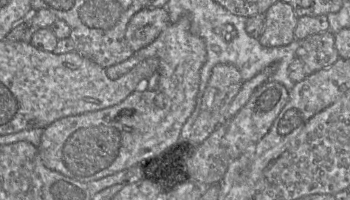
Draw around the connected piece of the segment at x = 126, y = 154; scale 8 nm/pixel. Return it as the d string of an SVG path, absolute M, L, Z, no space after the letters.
M182 16L175 23L170 23L152 43L134 52L127 60L106 68L107 76L115 80L147 58L159 59L158 70L147 81L148 89L135 90L115 106L63 117L44 128L38 146L43 164L66 177L89 183L137 164L143 167L148 162L156 161L164 150L179 143L182 127L196 106L200 71L207 58L204 40L192 34L190 28L190 17Z

